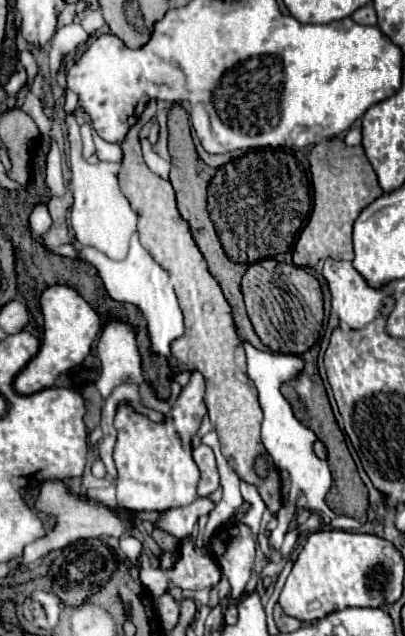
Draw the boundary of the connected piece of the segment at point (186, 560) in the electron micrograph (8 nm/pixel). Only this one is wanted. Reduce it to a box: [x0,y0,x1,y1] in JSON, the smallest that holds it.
[166,536,220,609]

